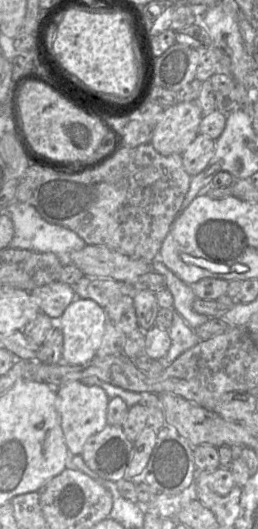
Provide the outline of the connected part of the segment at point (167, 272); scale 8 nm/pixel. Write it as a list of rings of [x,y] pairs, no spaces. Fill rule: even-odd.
[[[160,259],[152,262],[152,271],[164,276],[166,288],[173,295],[173,309],[181,315],[192,329],[198,328],[209,320],[210,317],[199,314],[194,310],[193,303],[197,297],[191,285],[182,281]]]

